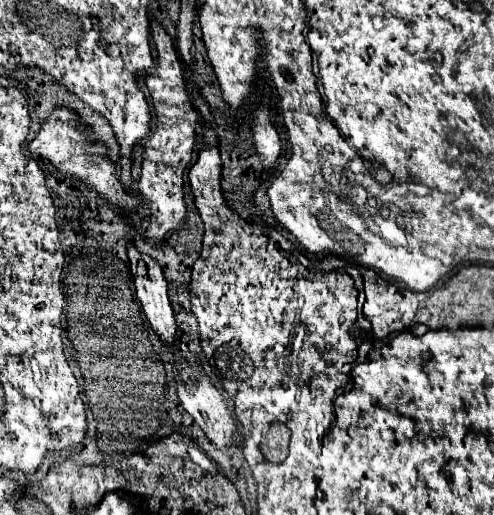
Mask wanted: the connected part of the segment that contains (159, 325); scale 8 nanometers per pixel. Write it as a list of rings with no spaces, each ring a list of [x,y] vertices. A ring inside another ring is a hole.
[[[132,242],[128,244],[128,258],[134,276],[136,296],[142,304],[144,314],[148,316],[152,328],[164,342],[174,342],[176,322],[172,306],[168,302],[168,282],[162,274],[160,264],[154,258],[138,252]]]

